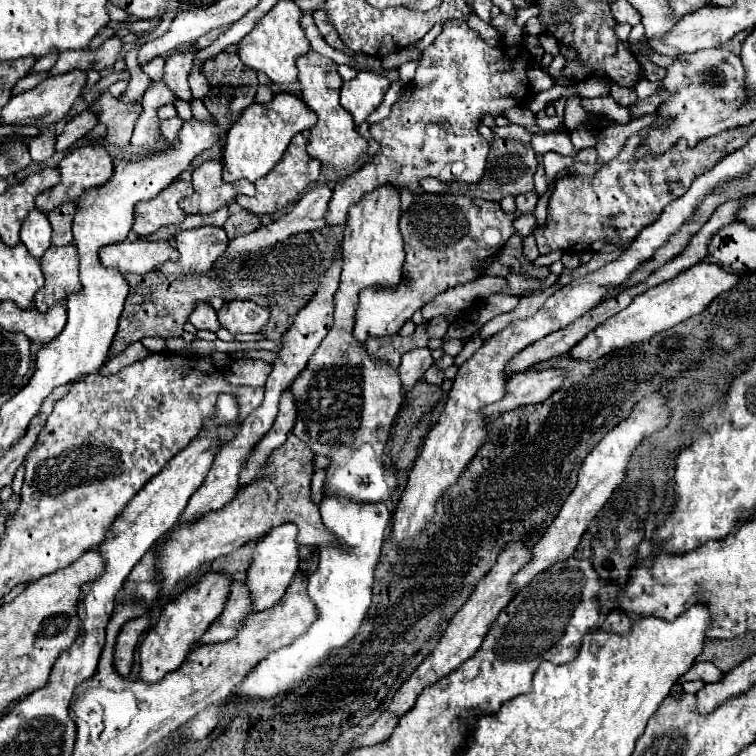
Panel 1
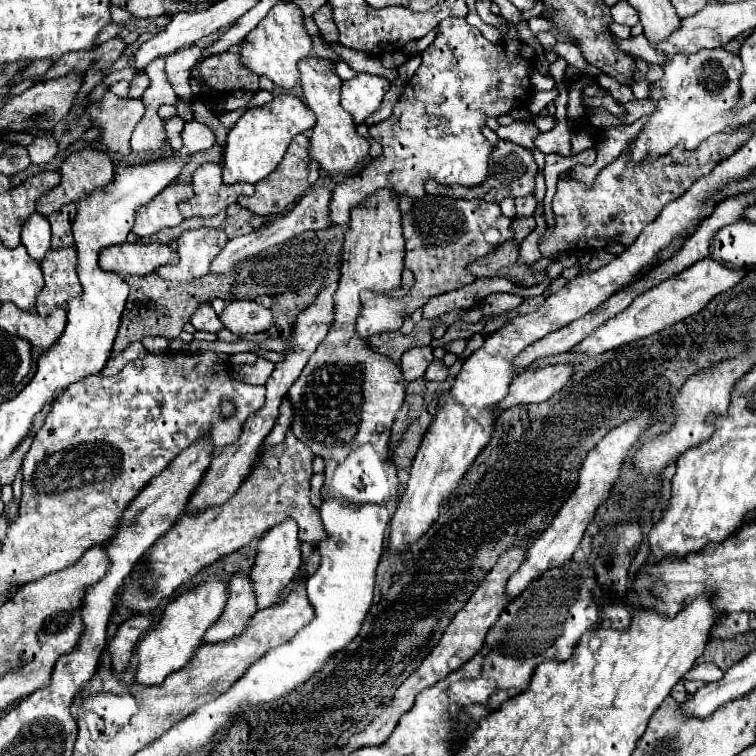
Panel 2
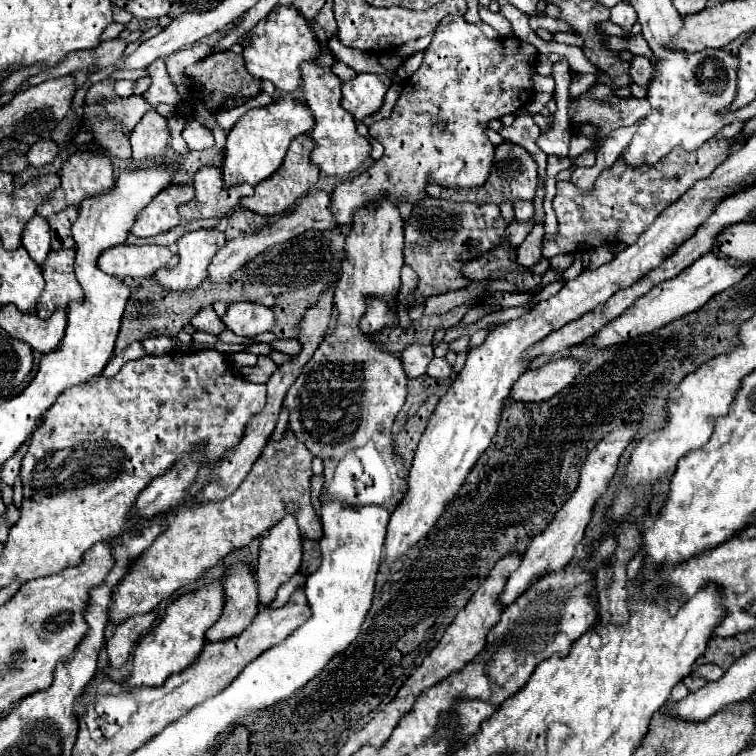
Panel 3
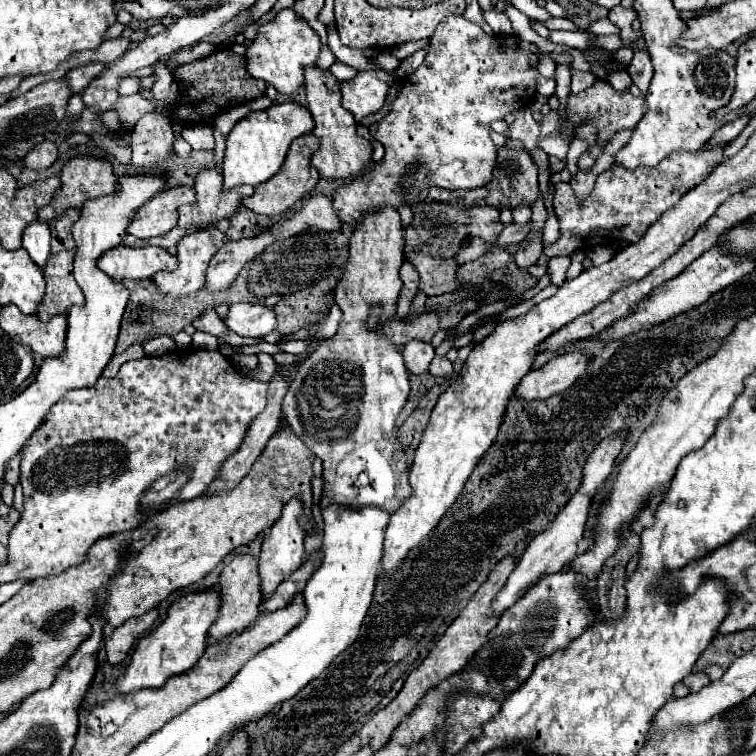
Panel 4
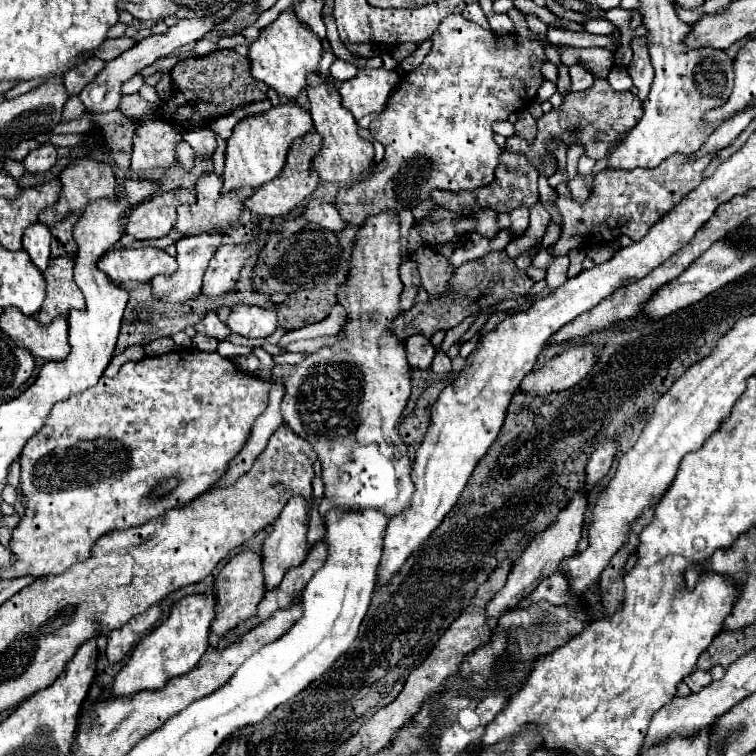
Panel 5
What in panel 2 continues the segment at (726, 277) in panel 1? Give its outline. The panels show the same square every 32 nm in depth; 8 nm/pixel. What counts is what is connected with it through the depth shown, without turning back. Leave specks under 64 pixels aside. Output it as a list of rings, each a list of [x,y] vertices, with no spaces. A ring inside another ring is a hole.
[[[704,258],[704,260],[692,264],[692,268],[686,268],[684,272],[680,272],[680,276],[674,276],[672,280],[664,280],[656,288],[650,288],[646,294],[636,296],[636,300],[632,302],[630,308],[626,308],[624,312],[606,320],[588,338],[584,338],[580,344],[576,344],[574,352],[580,352],[580,354],[594,358],[602,352],[626,346],[634,340],[648,338],[648,336],[652,336],[652,334],[656,334],[656,332],[660,332],[660,330],[664,330],[664,328],[668,328],[680,320],[686,320],[688,316],[698,314],[714,296],[732,288],[742,276],[744,276],[744,270],[730,270],[722,262],[716,262],[712,258]]]

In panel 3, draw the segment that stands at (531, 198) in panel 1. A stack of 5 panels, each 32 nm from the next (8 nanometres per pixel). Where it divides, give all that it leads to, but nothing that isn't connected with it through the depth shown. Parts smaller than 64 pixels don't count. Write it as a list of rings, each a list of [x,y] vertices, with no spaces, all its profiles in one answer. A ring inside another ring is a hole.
[[[516,200],[514,210],[516,220],[530,220],[534,216],[534,200]]]

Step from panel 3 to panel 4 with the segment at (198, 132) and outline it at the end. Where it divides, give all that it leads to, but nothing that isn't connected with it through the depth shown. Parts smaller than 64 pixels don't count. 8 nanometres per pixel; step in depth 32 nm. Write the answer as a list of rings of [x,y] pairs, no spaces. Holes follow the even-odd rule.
[[[186,124],[182,130],[182,138],[192,146],[192,150],[212,150],[214,148],[214,136],[212,128],[200,126],[200,124]]]

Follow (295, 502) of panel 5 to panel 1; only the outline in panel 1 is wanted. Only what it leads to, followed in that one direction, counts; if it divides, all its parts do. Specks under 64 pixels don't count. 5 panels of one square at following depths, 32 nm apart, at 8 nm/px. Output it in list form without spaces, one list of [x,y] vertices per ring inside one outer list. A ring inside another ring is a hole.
[[[282,524],[272,528],[254,548],[250,568],[246,572],[246,584],[252,592],[252,608],[254,612],[262,612],[272,608],[286,592],[288,584],[292,582],[294,574],[298,570],[298,544],[296,544],[296,526],[294,524]]]

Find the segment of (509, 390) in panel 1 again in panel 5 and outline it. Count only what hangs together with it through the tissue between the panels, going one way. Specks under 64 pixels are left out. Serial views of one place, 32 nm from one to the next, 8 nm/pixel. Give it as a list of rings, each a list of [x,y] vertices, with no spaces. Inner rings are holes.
[[[594,346],[566,348],[562,354],[548,360],[542,368],[532,370],[520,384],[520,392],[526,396],[548,396],[576,386],[586,378],[596,364]]]

